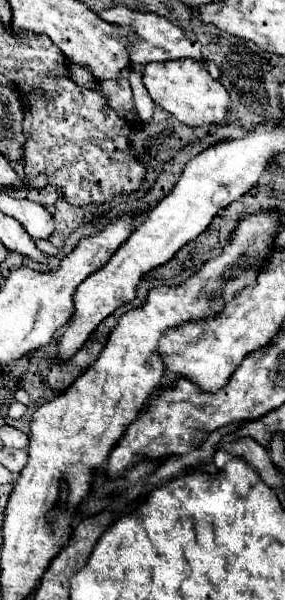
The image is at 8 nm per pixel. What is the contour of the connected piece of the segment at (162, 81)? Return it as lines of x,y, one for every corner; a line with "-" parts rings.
183,58
171,62
151,62
143,68
143,84
155,104
171,112
179,122
187,126
225,124
225,114
231,106
229,92
219,80
209,76
203,60

